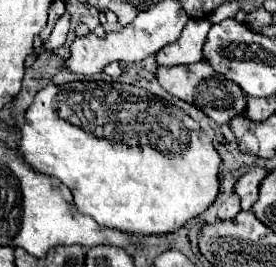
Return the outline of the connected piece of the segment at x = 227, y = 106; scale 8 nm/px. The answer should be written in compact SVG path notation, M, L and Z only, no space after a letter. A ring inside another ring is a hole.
M203 60L195 62L195 64L189 64L189 66L173 66L173 68L159 66L157 68L157 80L169 94L173 94L177 98L183 98L187 104L197 106L209 118L213 118L217 124L229 124L229 120L233 116L241 114L245 110L245 106L247 106L241 88L237 84L233 84L231 80L225 80L223 76L219 76Z

